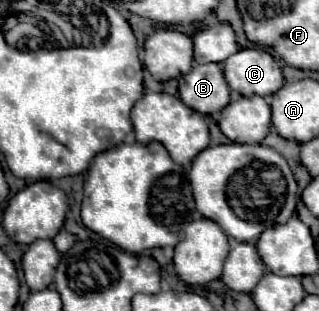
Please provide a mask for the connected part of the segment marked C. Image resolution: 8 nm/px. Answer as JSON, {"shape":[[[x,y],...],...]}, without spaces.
{"shape":[[[239,49],[223,61],[223,73],[229,87],[245,97],[267,97],[283,87],[283,71],[265,49]]]}

